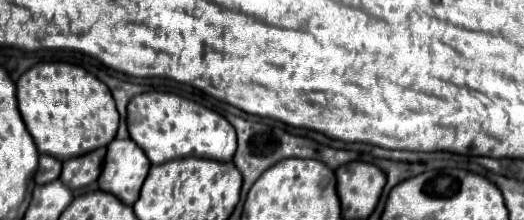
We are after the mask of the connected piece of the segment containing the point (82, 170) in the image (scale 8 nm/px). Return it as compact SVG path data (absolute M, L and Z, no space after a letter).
M100 147L96 151L90 151L88 155L80 155L76 159L64 161L60 181L70 189L94 183L102 171L104 155L106 155L106 147Z

